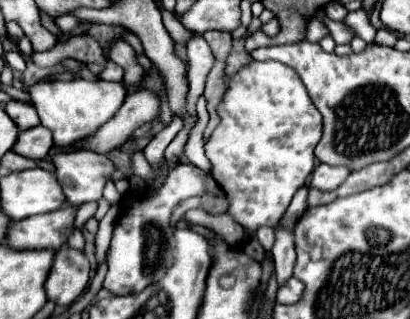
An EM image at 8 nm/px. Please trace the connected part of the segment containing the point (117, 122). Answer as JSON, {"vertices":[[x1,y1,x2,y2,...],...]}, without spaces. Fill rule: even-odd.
{"vertices":[[136,91,130,97,126,97,120,111,106,121,96,133,76,141,72,149,86,149,94,153,110,153,120,149,132,131,152,119,156,119,160,113,160,99,152,91]]}

